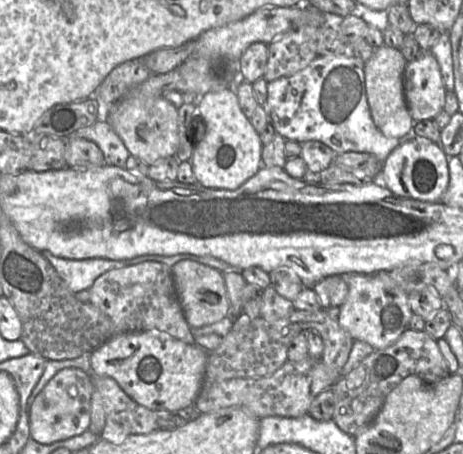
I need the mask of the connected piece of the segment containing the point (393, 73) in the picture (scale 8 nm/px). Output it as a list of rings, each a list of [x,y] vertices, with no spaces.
[[[382,45],[374,48],[371,58],[365,63],[365,87],[371,117],[376,127],[386,137],[407,141],[415,137],[414,121],[409,113],[404,95],[404,70],[407,61],[401,50]]]

